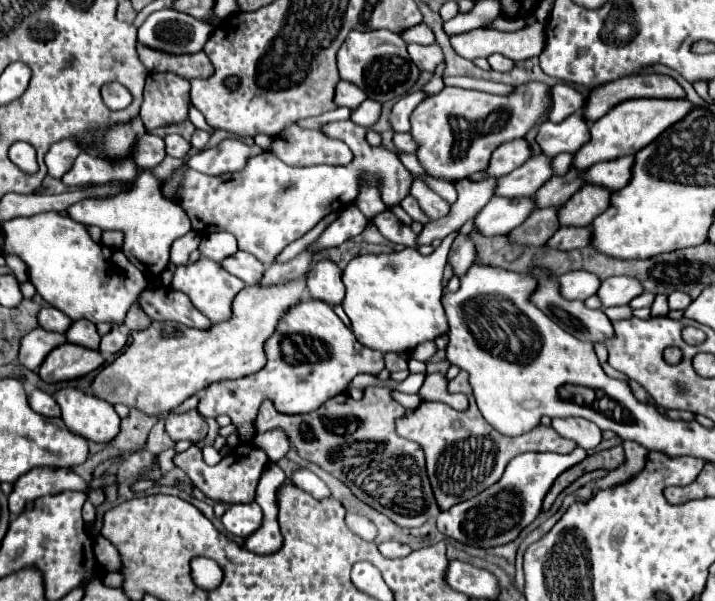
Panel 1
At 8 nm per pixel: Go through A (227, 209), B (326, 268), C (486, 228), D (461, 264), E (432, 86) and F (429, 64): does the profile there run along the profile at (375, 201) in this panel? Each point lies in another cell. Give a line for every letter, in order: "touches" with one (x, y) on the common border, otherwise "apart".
A: touches (377, 188)
B: apart
C: apart
D: apart
E: apart
F: apart

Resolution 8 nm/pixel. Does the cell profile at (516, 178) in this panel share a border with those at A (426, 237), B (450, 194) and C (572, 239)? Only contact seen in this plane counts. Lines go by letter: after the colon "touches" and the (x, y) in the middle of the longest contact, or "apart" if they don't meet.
A: touches (494, 186)
B: apart
C: apart

